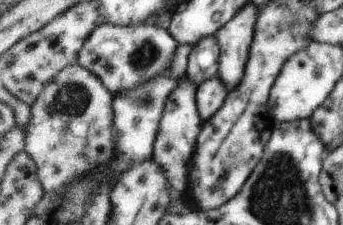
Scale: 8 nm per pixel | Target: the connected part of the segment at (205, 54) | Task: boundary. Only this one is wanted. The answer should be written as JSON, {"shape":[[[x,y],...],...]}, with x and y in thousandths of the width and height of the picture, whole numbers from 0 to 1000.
{"shape":[[[633,160],[595,164],[560,218],[551,258],[548,338],[583,382],[609,347],[638,329],[644,213]]]}

